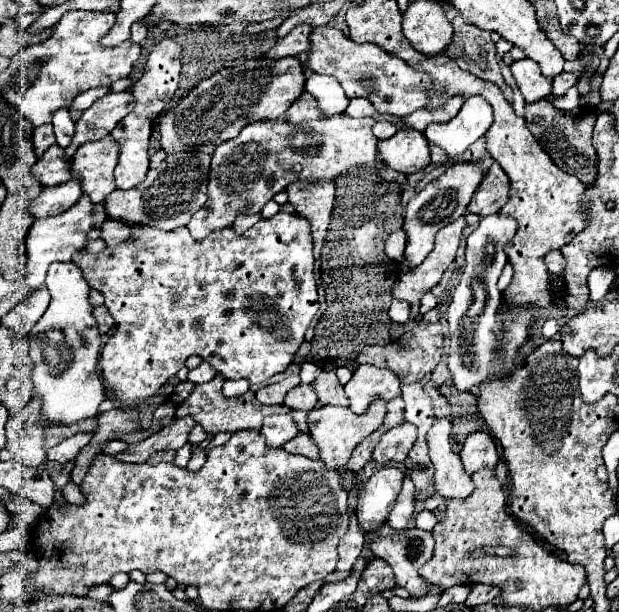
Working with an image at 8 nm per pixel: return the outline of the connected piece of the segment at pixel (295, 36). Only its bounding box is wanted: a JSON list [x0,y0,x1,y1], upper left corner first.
[263,24,311,60]

